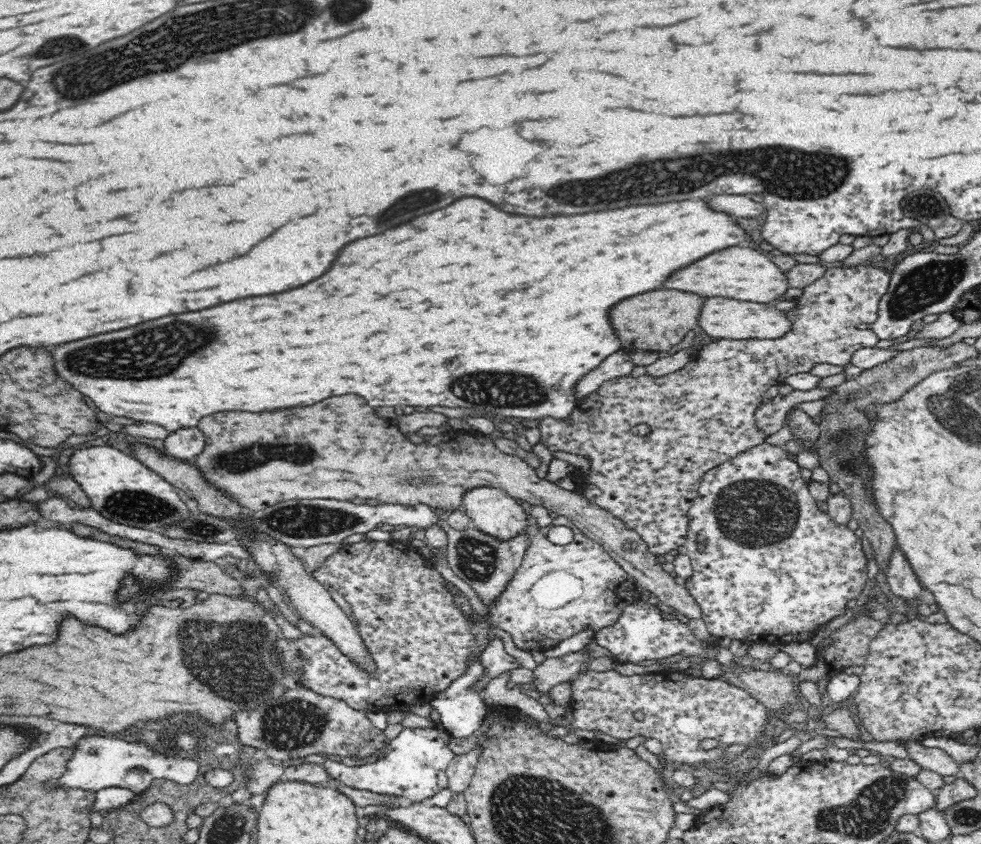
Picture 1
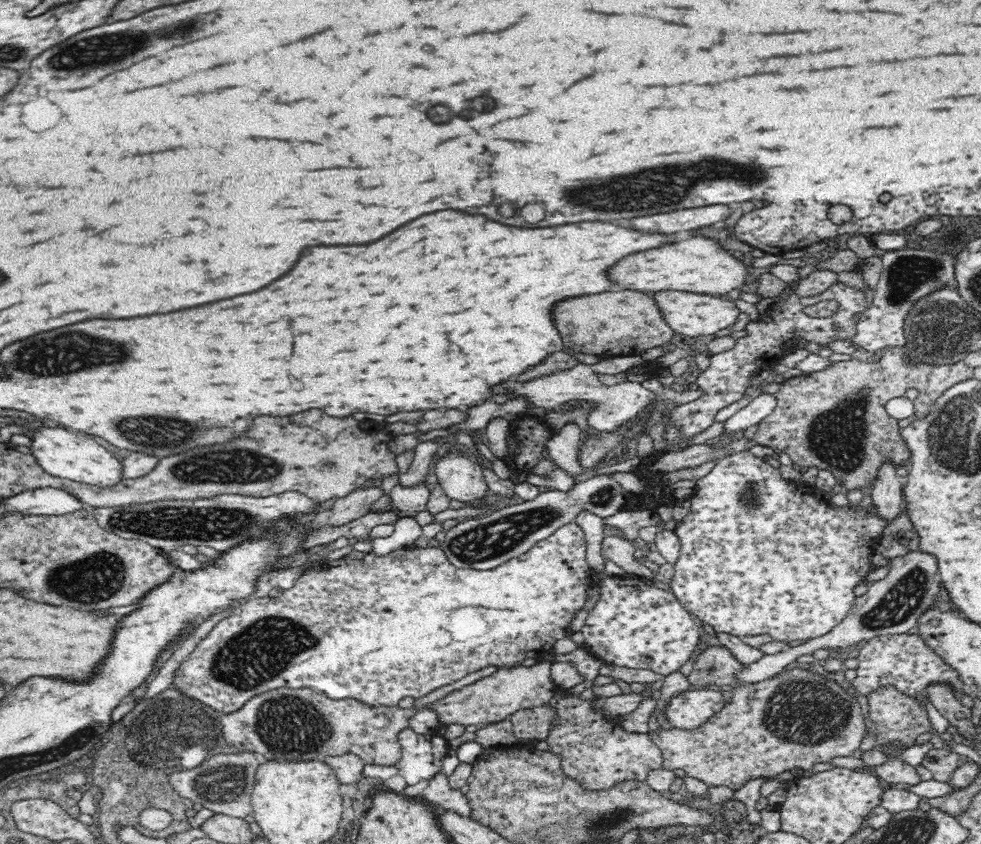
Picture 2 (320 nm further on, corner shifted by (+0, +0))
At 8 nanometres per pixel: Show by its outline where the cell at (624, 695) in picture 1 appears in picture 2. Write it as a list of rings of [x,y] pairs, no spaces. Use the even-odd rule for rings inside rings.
[[[690,690],[674,695],[666,707],[670,724],[678,729],[692,730],[706,723],[724,708],[724,698],[714,690]]]

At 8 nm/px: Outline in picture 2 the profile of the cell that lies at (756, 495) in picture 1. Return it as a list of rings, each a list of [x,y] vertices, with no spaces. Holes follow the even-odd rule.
[[[745,449],[721,458],[708,474],[696,480],[695,491],[689,501],[691,502],[689,513],[674,530],[680,539],[681,549],[678,560],[674,563],[675,572],[670,580],[670,590],[686,610],[696,614],[706,624],[710,624],[716,633],[728,633],[737,637],[767,634],[773,640],[786,643],[792,640],[807,641],[822,636],[842,622],[842,618],[850,612],[857,597],[854,595],[854,586],[865,582],[868,571],[872,568],[868,553],[872,552],[888,524],[888,520],[884,520],[877,513],[877,506],[873,502],[867,507],[863,507],[859,502],[856,504],[848,502],[844,506],[832,507],[824,494],[810,495],[798,492],[796,484],[782,478],[777,468],[773,468],[764,462],[764,458],[756,457]]]

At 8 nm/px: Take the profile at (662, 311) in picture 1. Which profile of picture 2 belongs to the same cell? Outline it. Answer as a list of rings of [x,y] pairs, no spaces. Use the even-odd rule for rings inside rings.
[[[636,290],[602,292],[602,294],[568,298],[564,302],[558,302],[552,312],[554,312],[552,314],[554,324],[562,334],[564,346],[584,354],[606,357],[628,356],[667,344],[674,336],[674,330],[666,325],[658,305],[650,294]]]

